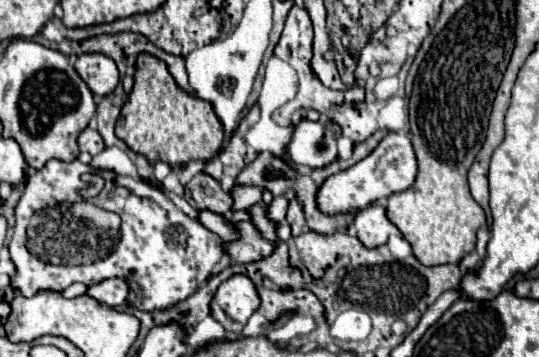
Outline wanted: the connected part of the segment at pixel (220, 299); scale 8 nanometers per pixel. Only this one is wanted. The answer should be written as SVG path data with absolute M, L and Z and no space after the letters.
M234 274L226 282L220 284L210 310L212 316L230 332L240 334L248 318L258 310L260 296L256 284L244 276Z

